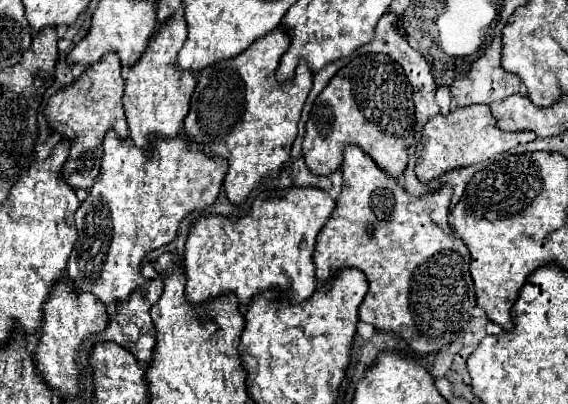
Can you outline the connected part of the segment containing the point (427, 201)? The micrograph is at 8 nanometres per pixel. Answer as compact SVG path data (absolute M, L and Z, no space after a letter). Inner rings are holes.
M356 145L344 147L342 173L342 193L314 249L318 281L324 283L342 267L364 271L370 289L360 305L360 319L400 335L416 355L440 351L470 321L470 309L476 307L470 253L448 225L452 187L414 197ZM438 325L444 325L444 341L438 341Z

